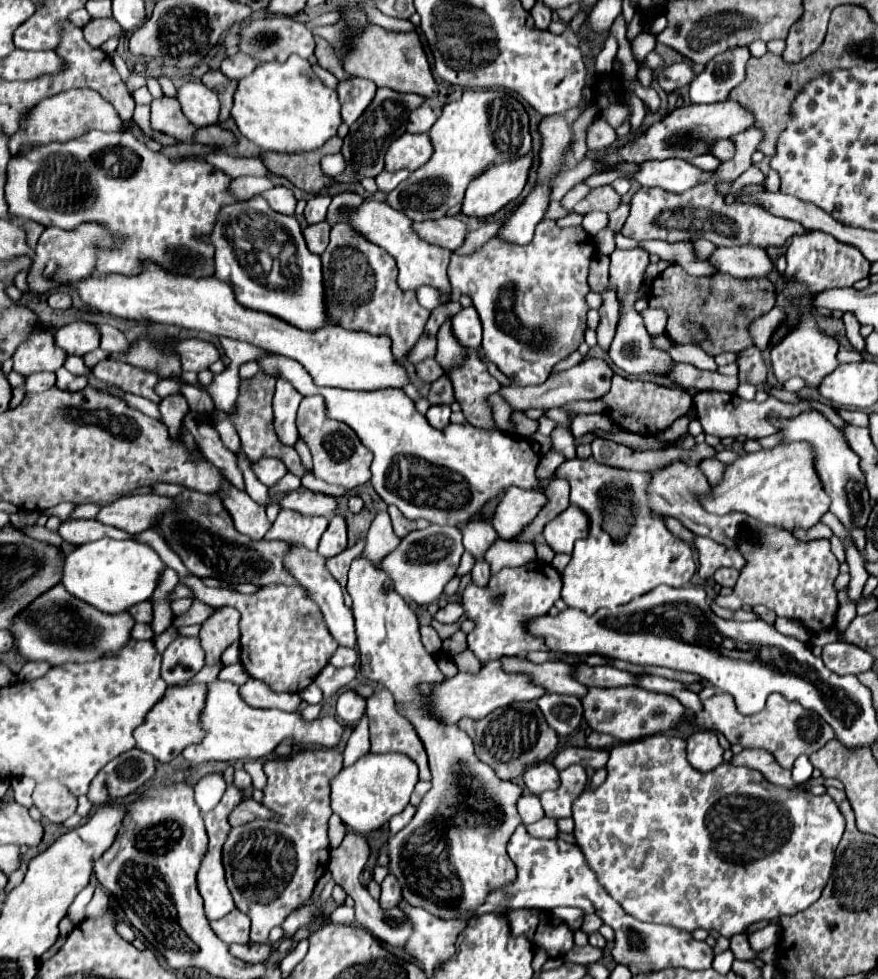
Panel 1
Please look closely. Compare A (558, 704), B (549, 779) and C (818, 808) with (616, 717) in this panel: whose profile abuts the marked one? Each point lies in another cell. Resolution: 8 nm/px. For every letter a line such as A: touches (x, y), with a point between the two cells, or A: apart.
A: touches (582, 707)
B: apart
C: touches (642, 737)

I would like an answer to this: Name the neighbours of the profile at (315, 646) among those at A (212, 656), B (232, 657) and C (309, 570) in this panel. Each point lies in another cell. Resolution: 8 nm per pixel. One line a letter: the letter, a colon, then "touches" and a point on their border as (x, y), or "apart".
A: touches (239, 616)
B: touches (239, 650)
C: touches (319, 613)

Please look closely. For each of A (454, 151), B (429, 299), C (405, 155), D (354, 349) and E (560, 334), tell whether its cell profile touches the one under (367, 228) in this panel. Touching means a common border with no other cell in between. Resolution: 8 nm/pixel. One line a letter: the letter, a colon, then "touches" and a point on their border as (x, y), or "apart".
A: touches (401, 211)
B: touches (431, 287)
C: apart
D: apart
E: touches (447, 276)

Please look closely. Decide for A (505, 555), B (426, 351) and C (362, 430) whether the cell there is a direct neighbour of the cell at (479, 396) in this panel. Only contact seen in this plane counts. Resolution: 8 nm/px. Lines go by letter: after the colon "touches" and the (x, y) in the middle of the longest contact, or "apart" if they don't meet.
A: apart
B: apart
C: touches (480, 428)

